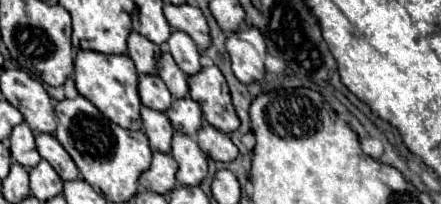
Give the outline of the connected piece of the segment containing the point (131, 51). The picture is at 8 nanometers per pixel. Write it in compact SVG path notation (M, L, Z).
M134 31L128 35L128 57L134 61L138 73L156 73L156 55L160 55L156 43Z

